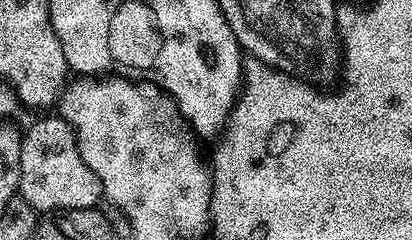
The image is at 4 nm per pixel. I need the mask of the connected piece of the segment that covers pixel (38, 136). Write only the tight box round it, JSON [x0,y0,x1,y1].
[18,118,103,212]

